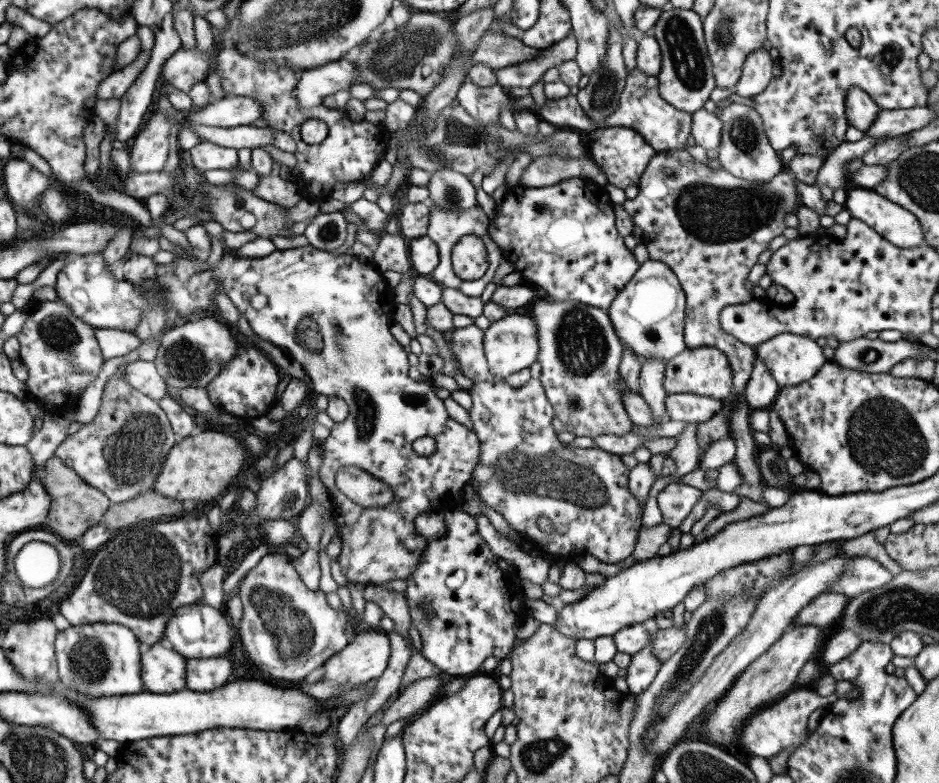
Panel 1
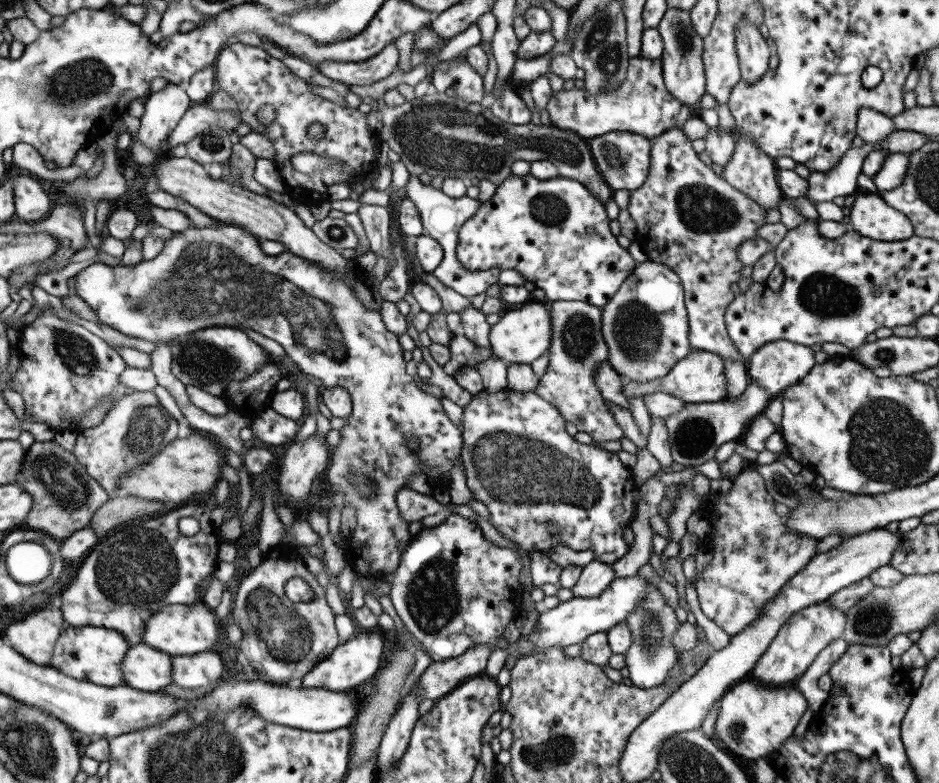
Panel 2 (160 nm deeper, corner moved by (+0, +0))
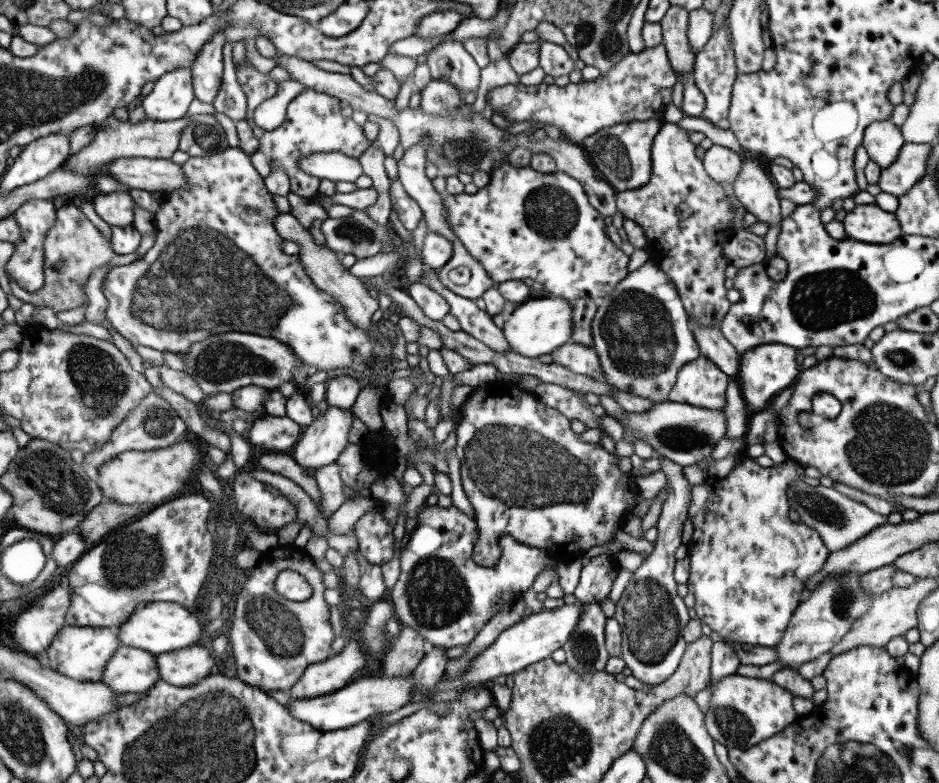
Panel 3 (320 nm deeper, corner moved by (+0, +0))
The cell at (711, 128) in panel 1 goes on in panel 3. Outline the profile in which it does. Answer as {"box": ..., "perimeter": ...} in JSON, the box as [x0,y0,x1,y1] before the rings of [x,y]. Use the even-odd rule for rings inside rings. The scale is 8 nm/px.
{"box":[701,144,741,184],"perimeter":[[[712,144],[701,160],[705,173],[718,184],[732,184],[741,171],[741,161],[730,148]]]}

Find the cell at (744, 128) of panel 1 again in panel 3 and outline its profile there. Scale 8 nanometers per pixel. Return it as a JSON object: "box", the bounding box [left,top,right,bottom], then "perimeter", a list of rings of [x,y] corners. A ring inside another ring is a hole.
{"box":[731,159,781,227],"perimeter":[[[751,159],[740,161],[741,171],[731,184],[735,198],[757,221],[765,222],[769,227],[777,226],[781,220],[779,198],[770,176]]]}

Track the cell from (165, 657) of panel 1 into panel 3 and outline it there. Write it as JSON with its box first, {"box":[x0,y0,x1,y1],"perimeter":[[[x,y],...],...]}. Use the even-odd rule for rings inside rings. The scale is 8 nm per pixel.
{"box":[101,645,159,692],"perimeter":[[[119,645],[111,654],[101,682],[113,692],[145,692],[159,679],[155,657],[132,646]]]}

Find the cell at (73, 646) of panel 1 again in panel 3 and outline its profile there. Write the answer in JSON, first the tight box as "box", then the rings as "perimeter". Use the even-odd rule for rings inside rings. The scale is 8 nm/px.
{"box":[45,625,121,682],"perimeter":[[[63,625],[45,648],[51,670],[79,682],[100,681],[105,664],[114,650],[121,645],[115,629],[92,626]]]}

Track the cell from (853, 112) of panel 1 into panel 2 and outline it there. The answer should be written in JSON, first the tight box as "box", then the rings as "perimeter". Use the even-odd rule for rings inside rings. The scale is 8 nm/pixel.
{"box":[856,109,896,155],"perimeter":[[[861,109],[856,116],[856,135],[872,146],[872,151],[886,155],[878,144],[896,130],[893,121],[884,114],[871,109]]]}

